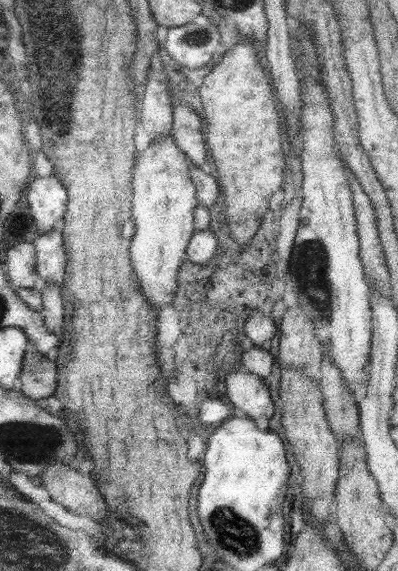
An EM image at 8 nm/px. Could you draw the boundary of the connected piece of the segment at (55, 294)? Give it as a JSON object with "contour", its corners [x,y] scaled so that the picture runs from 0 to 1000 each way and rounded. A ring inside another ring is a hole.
{"contour":[[[106,496],[95,499],[95,506],[103,524],[103,543],[95,548],[106,555],[111,576],[151,585],[163,557],[151,504],[133,496]]]}

